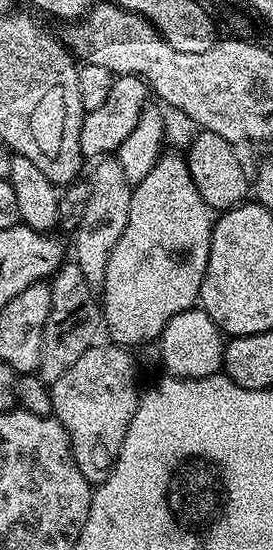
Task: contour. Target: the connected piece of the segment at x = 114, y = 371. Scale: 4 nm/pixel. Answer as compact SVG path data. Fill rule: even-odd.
M93 344L73 365L61 375L61 380L50 383L51 414L65 428L71 441L73 460L77 460L77 468L81 468L81 476L92 484L104 482L115 466L117 456L121 452L121 444L125 440L125 432L129 432L129 424L139 407L141 386L135 383L139 370L135 367L135 358L125 346Z

